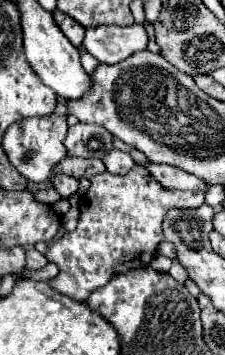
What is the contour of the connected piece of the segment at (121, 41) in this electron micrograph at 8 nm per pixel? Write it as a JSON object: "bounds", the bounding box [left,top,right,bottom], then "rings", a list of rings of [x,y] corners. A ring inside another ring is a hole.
{"bounds":[83,24,147,64],"rings":[[[143,24],[131,26],[95,26],[87,28],[83,48],[101,64],[117,64],[127,56],[147,48],[147,32]]]}

